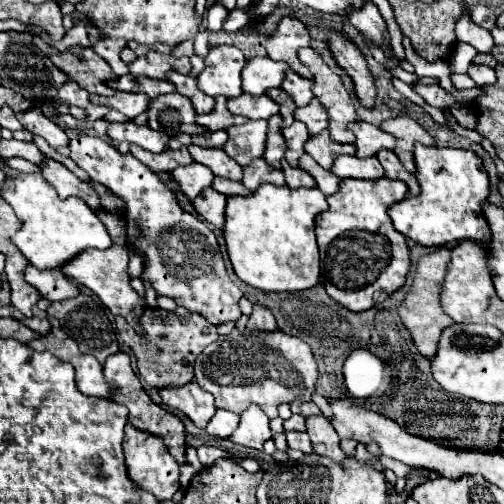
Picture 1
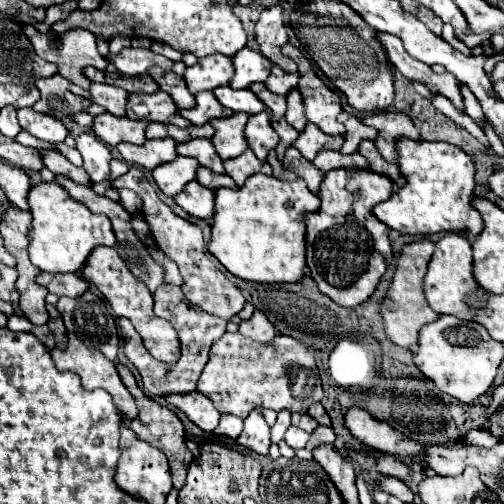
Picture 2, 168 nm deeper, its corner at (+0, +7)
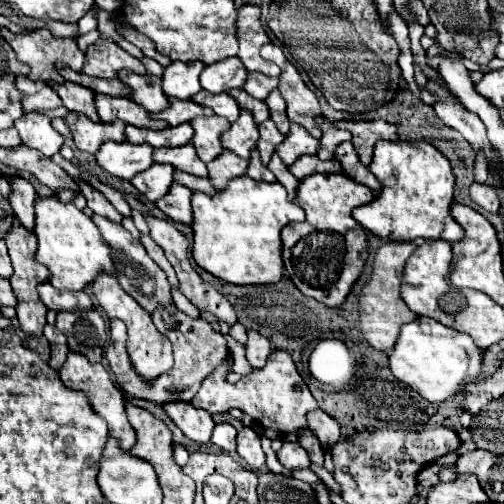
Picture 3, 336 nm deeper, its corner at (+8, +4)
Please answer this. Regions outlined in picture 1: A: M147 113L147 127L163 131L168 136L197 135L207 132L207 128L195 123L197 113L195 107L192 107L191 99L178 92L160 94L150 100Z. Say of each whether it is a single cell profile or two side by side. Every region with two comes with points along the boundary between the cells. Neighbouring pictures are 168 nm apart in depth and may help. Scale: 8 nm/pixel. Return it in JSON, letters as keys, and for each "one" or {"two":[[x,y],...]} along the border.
{"A":"one"}

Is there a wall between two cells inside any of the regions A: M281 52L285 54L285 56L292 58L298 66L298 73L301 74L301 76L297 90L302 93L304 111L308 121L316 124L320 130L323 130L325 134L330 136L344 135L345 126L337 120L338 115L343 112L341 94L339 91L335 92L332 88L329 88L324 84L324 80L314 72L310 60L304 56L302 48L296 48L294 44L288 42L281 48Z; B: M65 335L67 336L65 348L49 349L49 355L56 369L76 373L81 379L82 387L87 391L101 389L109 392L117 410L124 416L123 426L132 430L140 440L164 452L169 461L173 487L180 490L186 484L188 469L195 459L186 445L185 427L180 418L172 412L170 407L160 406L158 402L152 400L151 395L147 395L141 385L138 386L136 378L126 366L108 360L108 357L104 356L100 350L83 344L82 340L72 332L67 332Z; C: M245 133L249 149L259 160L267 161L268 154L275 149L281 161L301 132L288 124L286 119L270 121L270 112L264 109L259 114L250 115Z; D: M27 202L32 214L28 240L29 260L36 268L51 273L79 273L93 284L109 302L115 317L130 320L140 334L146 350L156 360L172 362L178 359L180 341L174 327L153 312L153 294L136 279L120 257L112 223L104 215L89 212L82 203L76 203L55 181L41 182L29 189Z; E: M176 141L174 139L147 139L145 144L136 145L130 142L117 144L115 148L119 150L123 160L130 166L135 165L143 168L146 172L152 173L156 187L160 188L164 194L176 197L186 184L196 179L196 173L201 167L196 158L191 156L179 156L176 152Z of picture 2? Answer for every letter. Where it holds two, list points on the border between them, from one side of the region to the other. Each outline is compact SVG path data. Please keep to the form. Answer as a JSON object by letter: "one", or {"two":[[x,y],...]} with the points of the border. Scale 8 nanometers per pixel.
{"A":"one","B":{"two":[[116,362],[114,364],[115,370],[122,384],[135,399],[136,414],[124,417]]},"C":{"two":[[271,121],[270,125],[278,137],[278,143],[275,148]]},"D":{"two":[[114,247],[97,245],[87,255],[79,272]]},"E":{"two":[[178,157],[160,163],[149,171]]}}

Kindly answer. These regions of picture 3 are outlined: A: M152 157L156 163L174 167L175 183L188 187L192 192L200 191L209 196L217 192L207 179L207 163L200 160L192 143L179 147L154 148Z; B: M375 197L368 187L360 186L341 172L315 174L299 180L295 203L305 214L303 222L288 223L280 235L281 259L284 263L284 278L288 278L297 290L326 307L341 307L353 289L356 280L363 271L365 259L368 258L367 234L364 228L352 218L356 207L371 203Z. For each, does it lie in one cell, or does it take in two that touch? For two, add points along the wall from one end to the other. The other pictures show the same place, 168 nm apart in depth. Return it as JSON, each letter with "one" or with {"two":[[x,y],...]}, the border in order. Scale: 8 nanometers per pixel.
{"A":{"two":[[175,170],[184,170],[197,176],[206,177]]},"B":"one"}

